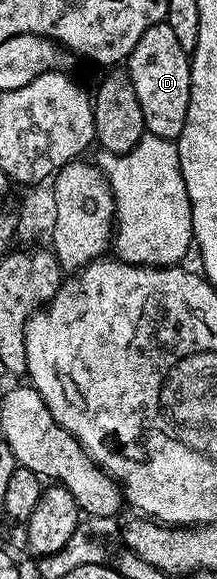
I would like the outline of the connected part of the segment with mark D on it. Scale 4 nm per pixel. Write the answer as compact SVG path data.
M167 21L154 24L142 32L142 40L134 48L134 52L126 60L126 69L134 84L134 92L138 92L138 104L142 104L144 128L147 133L159 138L179 139L182 128L186 124L186 112L190 104L190 84L192 83L192 64L189 51L178 44L178 36L168 27Z

